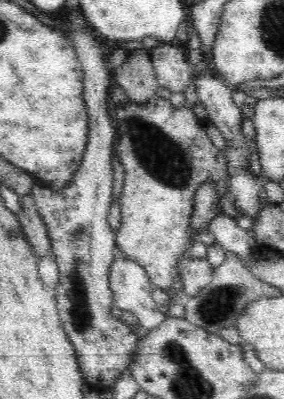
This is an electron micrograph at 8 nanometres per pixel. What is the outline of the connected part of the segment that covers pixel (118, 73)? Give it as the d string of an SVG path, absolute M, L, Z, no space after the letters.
M146 49L128 52L127 61L113 69L113 82L118 83L134 102L146 102L157 94L158 81Z

